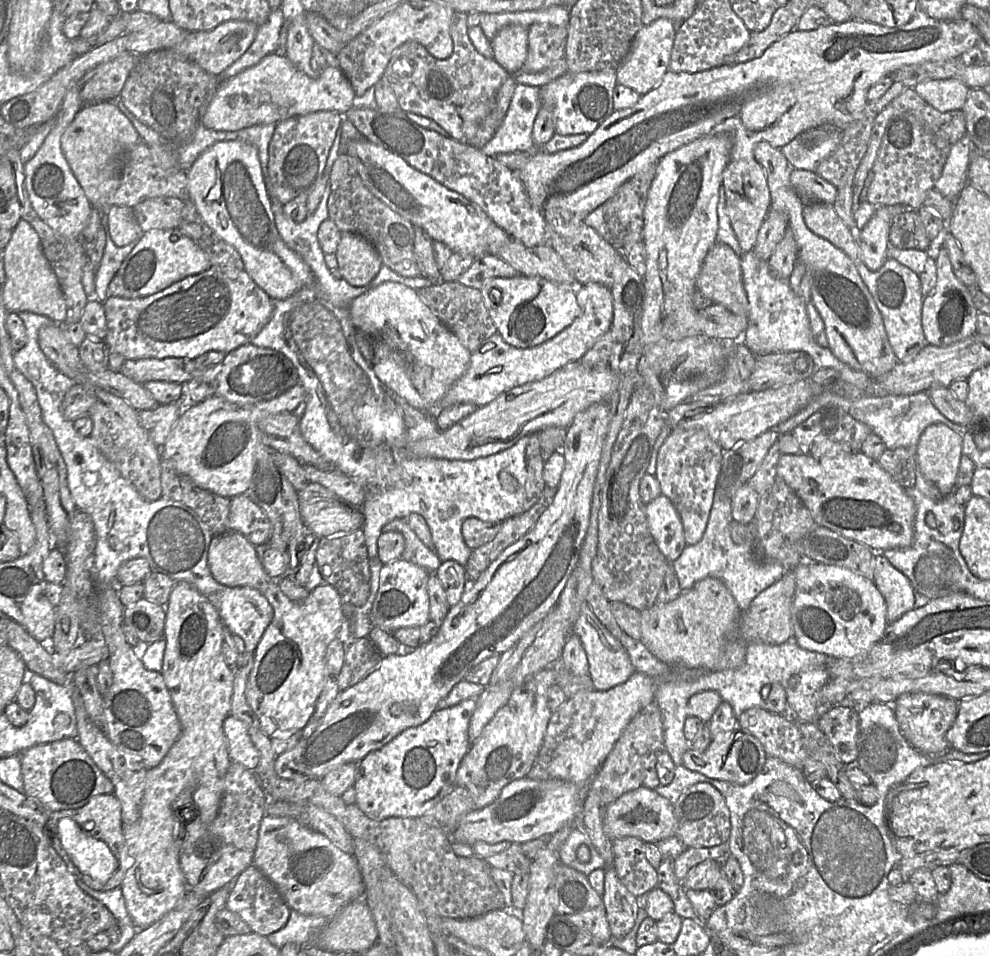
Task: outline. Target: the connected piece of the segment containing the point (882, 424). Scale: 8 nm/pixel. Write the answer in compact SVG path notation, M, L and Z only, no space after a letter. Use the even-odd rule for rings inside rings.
M826 387L821 390L802 410L793 415L789 420L779 424L776 430L779 432L792 432L792 430L804 422L817 410L835 406L850 414L855 420L866 424L875 435L879 436L887 449L909 448L916 451L920 437L924 430L932 424L944 424L962 436L967 434L965 425L956 424L944 417L934 406L927 392L920 392L910 396L885 396L885 397L861 397L850 399L842 393Z

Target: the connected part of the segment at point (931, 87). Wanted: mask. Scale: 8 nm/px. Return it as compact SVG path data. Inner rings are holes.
M949 78L920 82L914 90L937 110L948 112L962 109L970 88L960 80Z

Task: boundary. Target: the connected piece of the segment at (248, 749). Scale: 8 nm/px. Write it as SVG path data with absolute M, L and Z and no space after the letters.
M229 715L224 720L223 730L228 741L231 762L254 770L260 761L260 754L251 741L246 725Z

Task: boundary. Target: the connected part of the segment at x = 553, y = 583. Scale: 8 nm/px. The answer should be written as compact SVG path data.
M606 401L592 404L579 412L568 427L561 454L565 465L551 504L535 526L516 543L507 547L473 583L468 583L457 604L452 606L437 635L408 655L383 656L377 668L355 685L340 691L327 708L313 734L300 739L290 750L276 756L274 770L282 779L322 779L327 772L346 763L359 763L369 752L390 742L404 730L427 721L437 704L467 673L483 660L510 649L554 608L578 561L589 524L591 498L602 446L610 420Z

